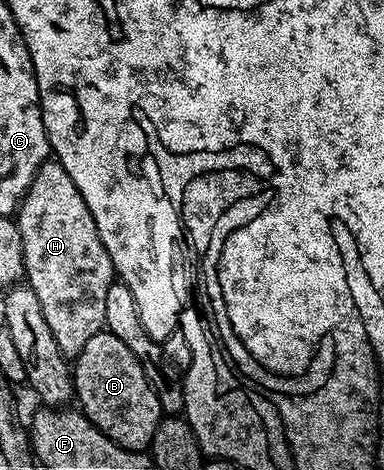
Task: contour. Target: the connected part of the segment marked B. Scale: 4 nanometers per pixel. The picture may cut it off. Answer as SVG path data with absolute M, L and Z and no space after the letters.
M106 332L93 335L74 359L73 394L77 402L79 398L77 406L83 415L105 437L126 450L146 451L153 440L153 432L157 432L164 417L137 356L133 356L117 336Z

